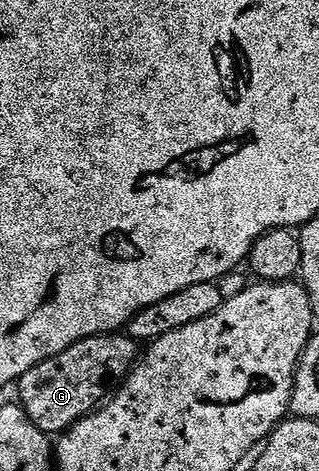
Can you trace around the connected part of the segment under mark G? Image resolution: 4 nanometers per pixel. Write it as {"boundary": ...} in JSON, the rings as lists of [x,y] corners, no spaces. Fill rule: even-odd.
{"boundary":[[[122,332],[74,342],[64,352],[36,364],[16,383],[17,401],[48,436],[58,436],[95,409],[125,379],[140,357],[139,343]]]}

